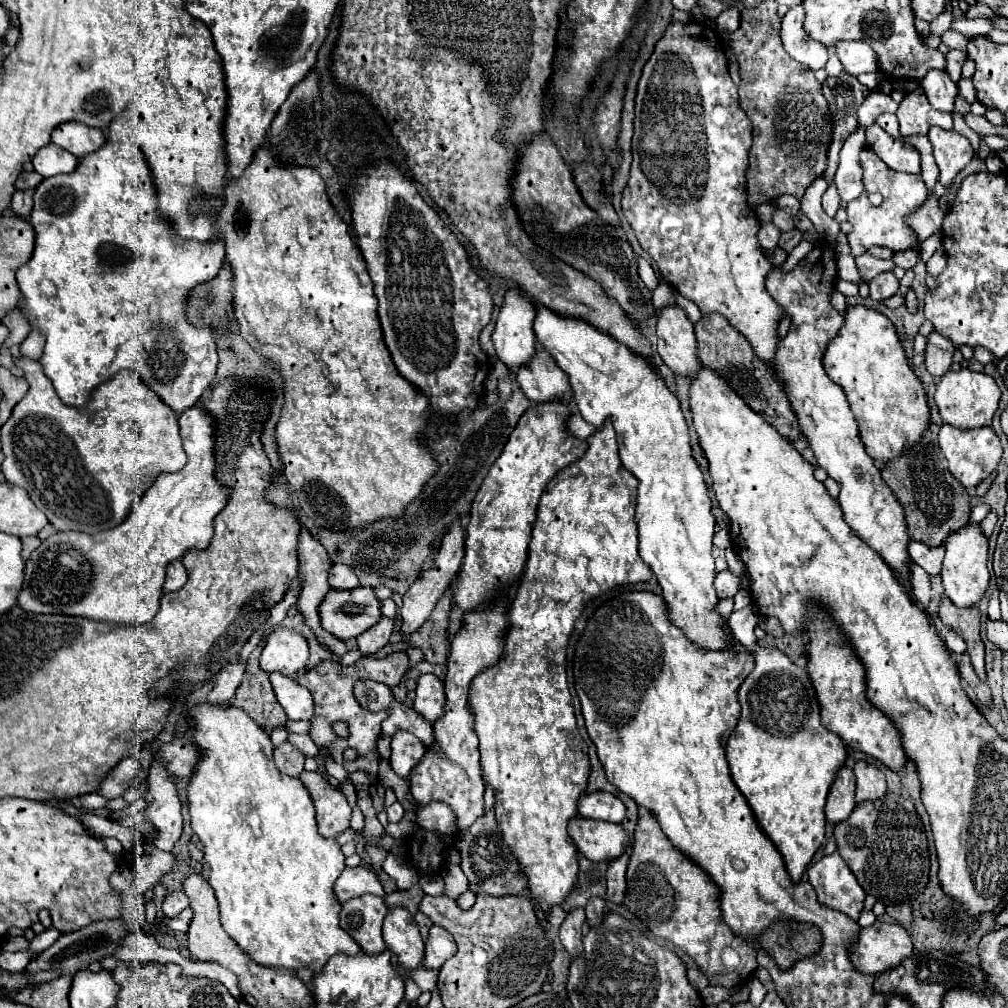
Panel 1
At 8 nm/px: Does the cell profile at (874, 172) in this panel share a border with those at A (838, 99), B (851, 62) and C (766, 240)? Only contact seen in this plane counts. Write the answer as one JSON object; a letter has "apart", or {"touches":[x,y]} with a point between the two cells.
{"A":"apart","B":"apart","C":"apart"}

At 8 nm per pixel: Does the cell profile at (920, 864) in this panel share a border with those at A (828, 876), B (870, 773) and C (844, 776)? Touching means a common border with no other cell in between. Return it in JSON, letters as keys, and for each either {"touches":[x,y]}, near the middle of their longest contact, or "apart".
{"A":{"touches":[852,872]},"B":{"touches":[873,799]},"C":{"touches":[848,816]}}

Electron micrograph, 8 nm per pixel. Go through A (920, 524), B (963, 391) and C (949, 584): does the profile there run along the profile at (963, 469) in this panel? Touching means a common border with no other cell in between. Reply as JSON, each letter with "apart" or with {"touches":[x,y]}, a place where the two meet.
{"A":{"touches":[947,467]},"B":{"touches":[965,429]},"C":"apart"}

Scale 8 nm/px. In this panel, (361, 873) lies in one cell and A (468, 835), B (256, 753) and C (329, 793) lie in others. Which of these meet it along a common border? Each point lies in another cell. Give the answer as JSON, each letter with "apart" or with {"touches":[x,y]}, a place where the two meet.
{"A":"apart","B":{"touches":[333,885]},"C":"apart"}

